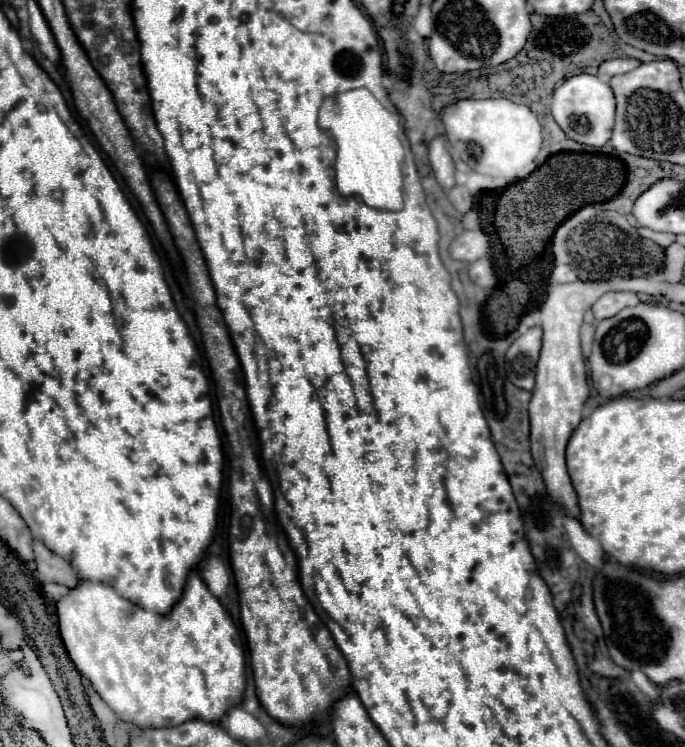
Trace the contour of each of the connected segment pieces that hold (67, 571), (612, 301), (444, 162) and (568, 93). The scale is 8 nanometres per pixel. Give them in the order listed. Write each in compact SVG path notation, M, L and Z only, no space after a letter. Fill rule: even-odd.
M39 540L33 542L33 550L35 550L35 564L37 564L39 574L43 574L47 580L51 580L55 584L65 584L67 588L77 588L79 578L77 578L75 570L71 570L71 566L67 566L67 562L63 562L63 558L59 558L51 550L47 550L47 546L43 546L43 542L39 542Z
M611 290L605 292L595 304L593 304L593 316L595 320L603 320L603 318L611 318L615 316L619 310L623 310L623 306L635 306L639 302L639 296L635 292L625 292L625 290Z
M435 136L429 144L429 162L431 168L435 172L437 182L449 190L455 186L455 162L445 146L445 138L443 136Z
M577 74L565 80L555 90L551 114L561 126L561 130L575 142L603 148L611 138L611 130L615 122L615 94L607 80L595 74Z

